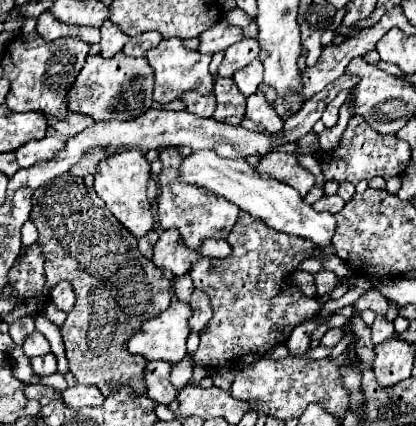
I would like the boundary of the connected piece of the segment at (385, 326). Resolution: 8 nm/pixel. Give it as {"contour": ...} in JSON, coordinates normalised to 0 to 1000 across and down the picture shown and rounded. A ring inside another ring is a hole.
{"contour":[[[904,739],[904,749],[889,763],[889,772],[894,772],[894,800],[899,800],[899,810],[909,810],[909,805],[947,791],[947,763],[942,763],[942,754],[928,754],[918,739]]]}

